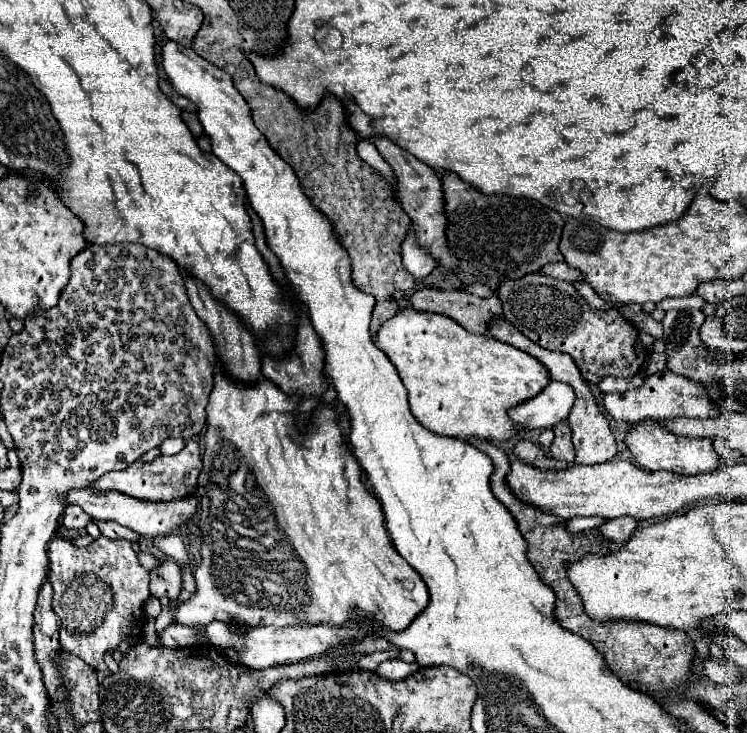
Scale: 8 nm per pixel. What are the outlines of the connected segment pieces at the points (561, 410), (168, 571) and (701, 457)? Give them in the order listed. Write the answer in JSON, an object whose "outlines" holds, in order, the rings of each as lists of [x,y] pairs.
{"outlines":[[[[551,381],[541,395],[525,401],[523,405],[509,411],[509,417],[515,419],[525,429],[549,429],[569,417],[573,407],[575,393],[571,385]]],[[[165,559],[157,569],[151,571],[151,595],[169,597],[175,601],[181,593],[181,569],[173,559]]],[[[645,419],[633,425],[625,435],[625,445],[633,453],[637,465],[641,465],[647,471],[665,469],[679,475],[697,475],[697,473],[713,471],[719,465],[719,457],[713,451],[713,441],[673,435],[667,427],[661,425],[661,421],[655,421],[655,419]]]]}

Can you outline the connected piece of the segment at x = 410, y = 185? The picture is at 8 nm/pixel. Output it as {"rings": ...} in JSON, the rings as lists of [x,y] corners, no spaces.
{"rings":[[[375,137],[373,143],[379,149],[381,157],[385,157],[385,161],[391,165],[391,169],[395,173],[397,199],[399,199],[403,211],[411,219],[411,225],[413,225],[413,231],[415,231],[415,237],[417,237],[417,245],[427,249],[445,269],[457,267],[457,257],[455,257],[453,251],[449,251],[447,239],[445,239],[447,215],[445,215],[445,199],[443,199],[443,189],[441,189],[439,175],[433,169],[429,169],[425,163],[415,159],[411,153],[407,153],[405,149],[401,151],[401,147],[393,145],[393,141],[389,141],[387,137]]]}

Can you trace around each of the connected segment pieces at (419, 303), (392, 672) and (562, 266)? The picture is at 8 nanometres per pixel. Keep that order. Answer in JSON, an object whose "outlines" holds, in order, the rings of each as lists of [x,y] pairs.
{"outlines":[[[[419,289],[411,297],[411,305],[417,311],[431,311],[457,321],[469,333],[487,333],[493,317],[503,317],[501,301],[497,295],[479,299],[467,291],[441,291]]],[[[393,659],[393,661],[385,661],[385,663],[377,665],[377,673],[381,677],[385,677],[385,679],[391,679],[391,681],[405,679],[405,677],[409,677],[415,671],[417,671],[415,663],[405,663],[401,659]]],[[[555,263],[555,265],[545,265],[545,269],[541,269],[541,273],[549,275],[549,277],[557,277],[557,279],[565,279],[569,283],[581,283],[583,281],[583,275],[569,267],[567,263]]]]}

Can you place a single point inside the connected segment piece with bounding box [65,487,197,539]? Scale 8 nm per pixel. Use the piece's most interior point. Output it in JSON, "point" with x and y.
{"point":[149,519]}

